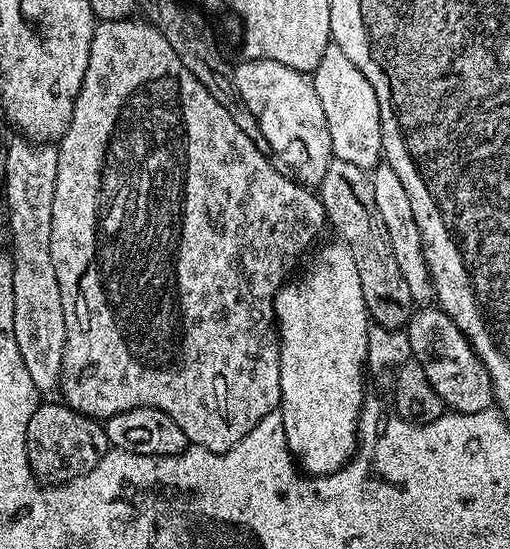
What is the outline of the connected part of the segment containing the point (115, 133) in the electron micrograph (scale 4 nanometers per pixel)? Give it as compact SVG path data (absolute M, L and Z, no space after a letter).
M129 17L96 25L89 48L89 68L85 68L85 80L67 130L57 142L57 188L53 188L49 252L65 314L65 352L58 389L63 390L61 398L66 405L96 420L106 420L138 406L163 410L177 420L177 428L185 432L192 447L223 454L245 440L265 416L280 409L281 341L275 320L275 297L288 281L290 270L298 264L299 257L316 245L315 237L322 232L323 226L325 230L323 203L318 193L284 173L264 151L257 149L237 124L233 124L229 112L225 112L225 108L205 92L205 84L177 60L177 52L169 48L169 40L165 40L155 26L146 20L135 21L134 17Z

